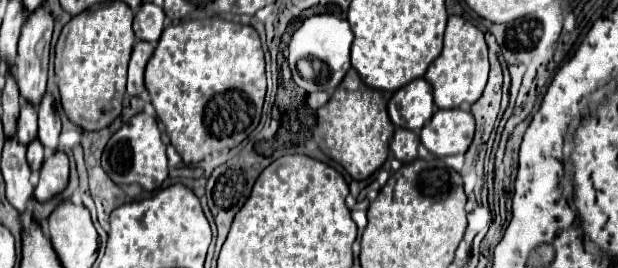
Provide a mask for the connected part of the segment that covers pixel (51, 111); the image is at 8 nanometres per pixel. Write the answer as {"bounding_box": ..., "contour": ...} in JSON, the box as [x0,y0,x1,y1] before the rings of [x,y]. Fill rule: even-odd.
{"bounding_box":[38,93,60,153],"contour":[[[46,93],[38,107],[38,139],[46,147],[46,153],[58,151],[60,147],[60,117],[56,113],[52,97]]]}

